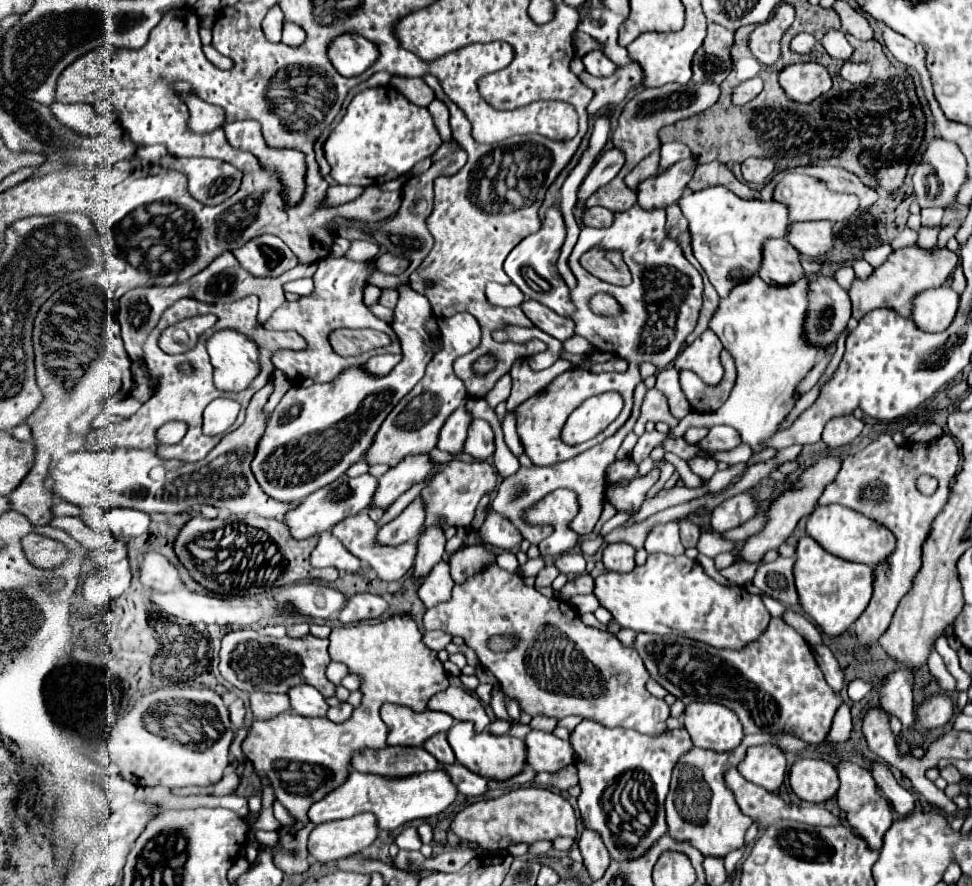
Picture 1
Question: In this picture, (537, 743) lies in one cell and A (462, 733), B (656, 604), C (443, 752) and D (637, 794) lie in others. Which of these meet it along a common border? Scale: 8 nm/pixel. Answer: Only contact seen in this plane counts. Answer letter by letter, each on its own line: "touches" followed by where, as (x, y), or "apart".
A: touches (524, 752)
B: apart
C: apart
D: touches (573, 750)

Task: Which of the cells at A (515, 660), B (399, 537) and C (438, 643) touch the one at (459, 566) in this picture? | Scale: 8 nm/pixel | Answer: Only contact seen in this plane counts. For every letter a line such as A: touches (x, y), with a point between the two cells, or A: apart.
A: touches (475, 574)
B: apart
C: apart

